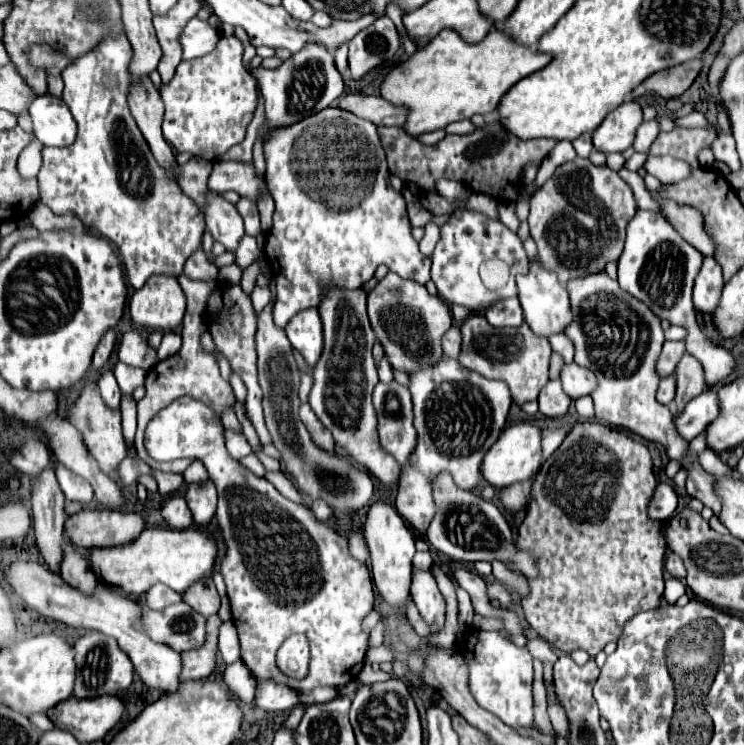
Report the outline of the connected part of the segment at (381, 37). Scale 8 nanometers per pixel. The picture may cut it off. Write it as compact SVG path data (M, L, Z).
M379 17L375 23L359 31L349 43L349 71L355 81L361 81L375 67L393 61L401 41L389 17Z

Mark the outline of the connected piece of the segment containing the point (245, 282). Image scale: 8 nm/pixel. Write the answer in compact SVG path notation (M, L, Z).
M257 259L253 265L249 265L245 271L243 271L243 277L241 277L241 289L247 293L247 295L251 295L251 291L253 291L253 287L255 287L255 279L257 279L257 273L259 273L259 261L261 259Z

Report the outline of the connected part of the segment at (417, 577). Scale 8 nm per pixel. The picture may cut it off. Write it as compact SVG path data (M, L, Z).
M415 569L411 583L411 597L421 617L431 625L433 631L439 631L445 621L445 599L429 569L427 571Z

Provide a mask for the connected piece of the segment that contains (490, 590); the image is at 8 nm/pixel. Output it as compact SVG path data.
M497 581L487 583L487 597L489 597L489 601L499 601L503 607L507 607L511 601L511 593Z

